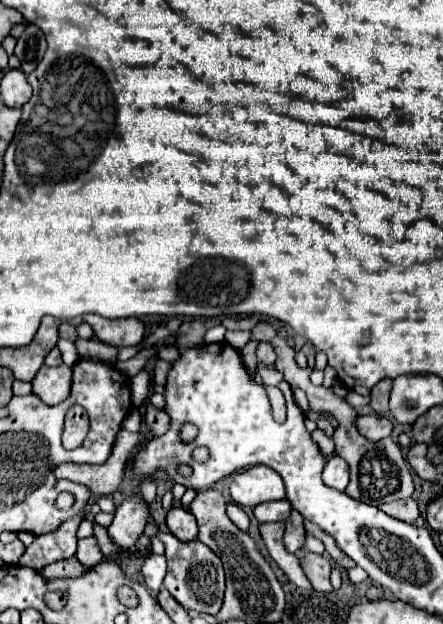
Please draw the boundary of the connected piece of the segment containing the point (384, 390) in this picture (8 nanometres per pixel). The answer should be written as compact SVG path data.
M382 380L372 388L370 406L378 416L388 416L388 396L390 396L390 380Z

